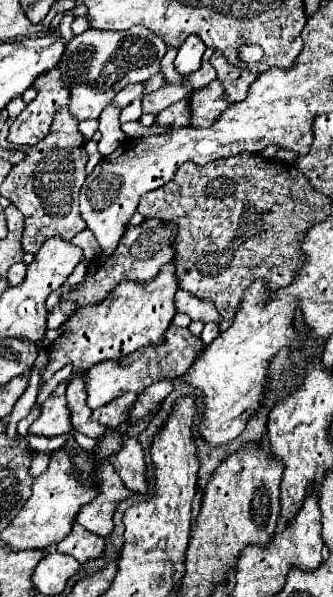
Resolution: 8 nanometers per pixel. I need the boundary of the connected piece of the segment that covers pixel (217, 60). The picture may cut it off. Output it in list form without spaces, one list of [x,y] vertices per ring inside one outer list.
[[[218,49],[212,53],[210,57],[210,63],[214,65],[216,69],[216,75],[218,75],[218,81],[222,83],[224,87],[224,101],[228,103],[236,103],[236,101],[242,101],[246,97],[246,91],[248,91],[248,85],[256,79],[254,73],[250,73],[248,69],[238,69],[234,65],[230,65],[222,53],[218,53]]]

